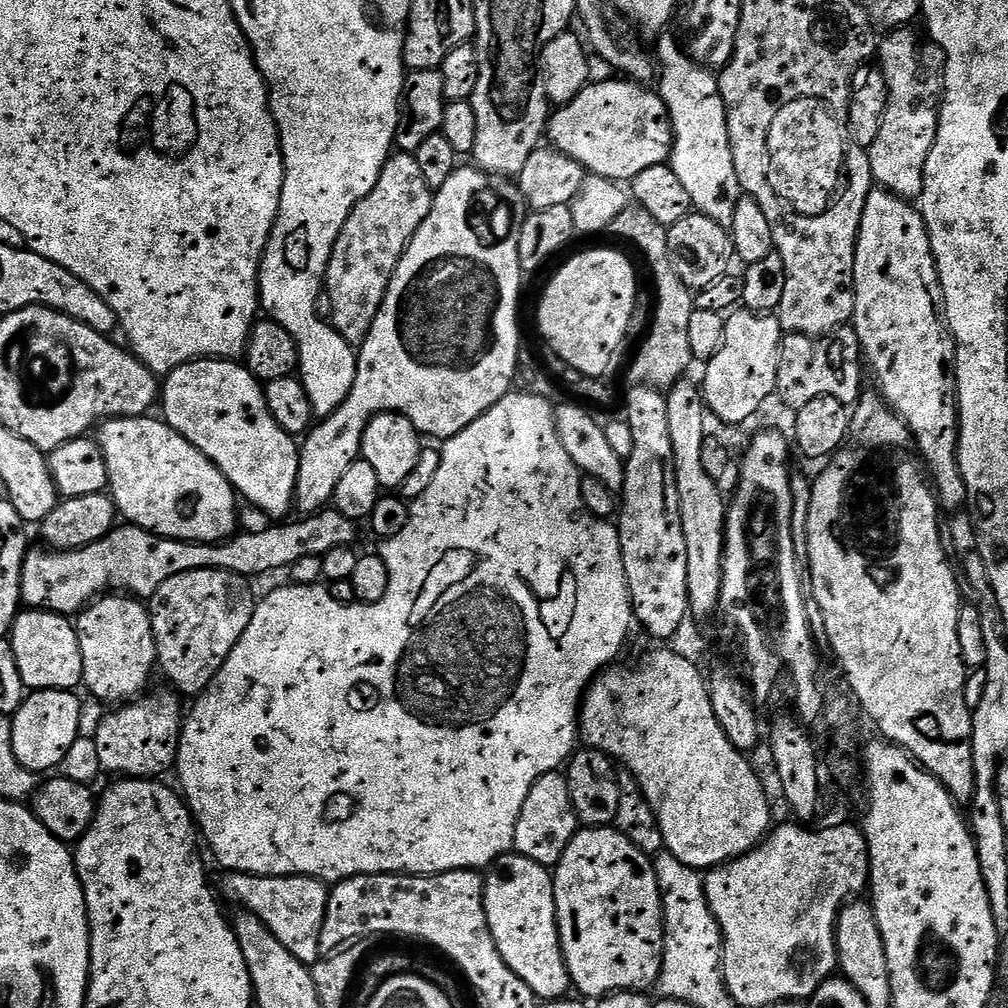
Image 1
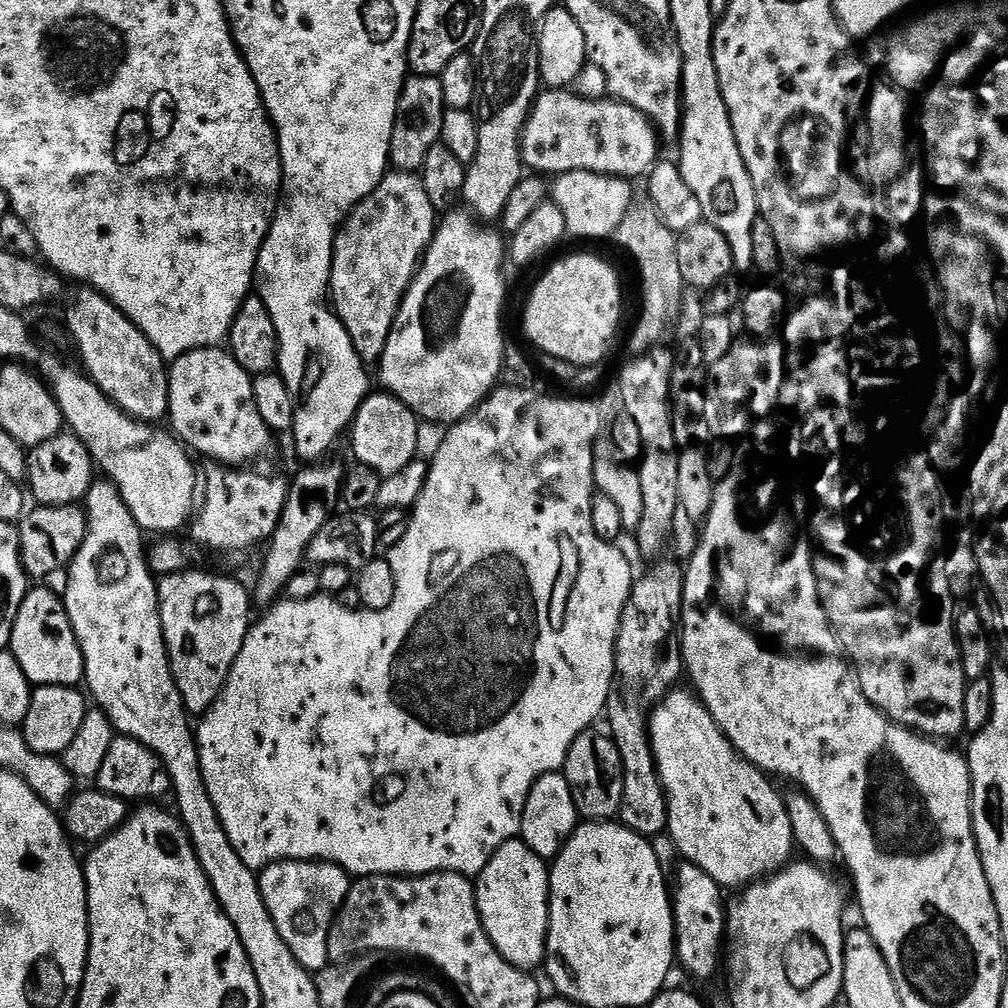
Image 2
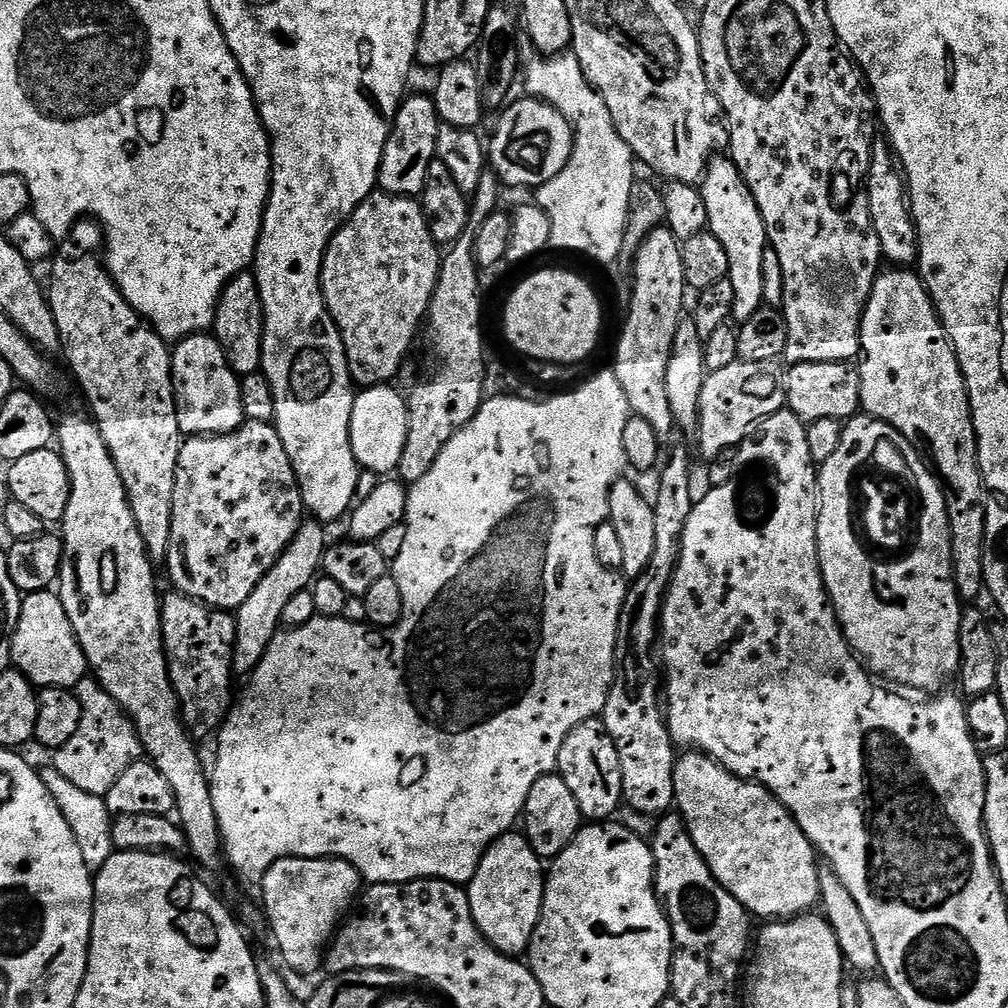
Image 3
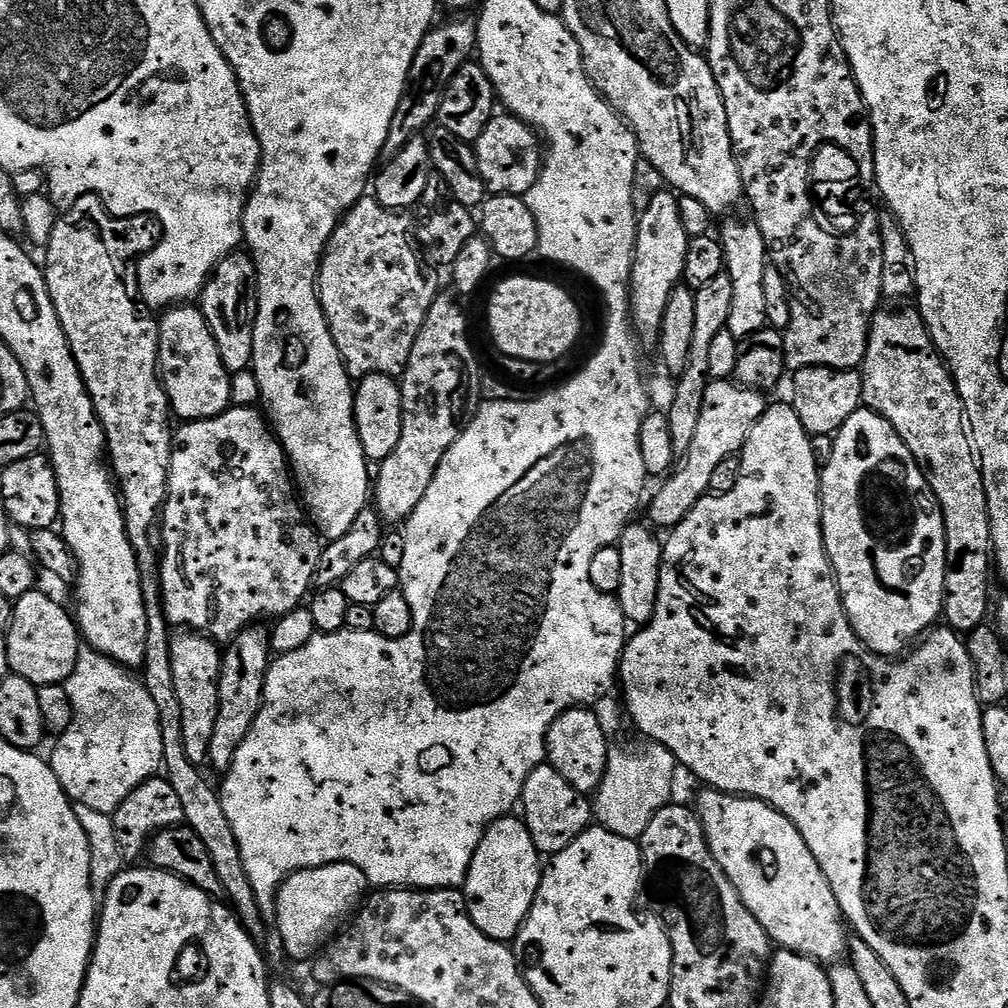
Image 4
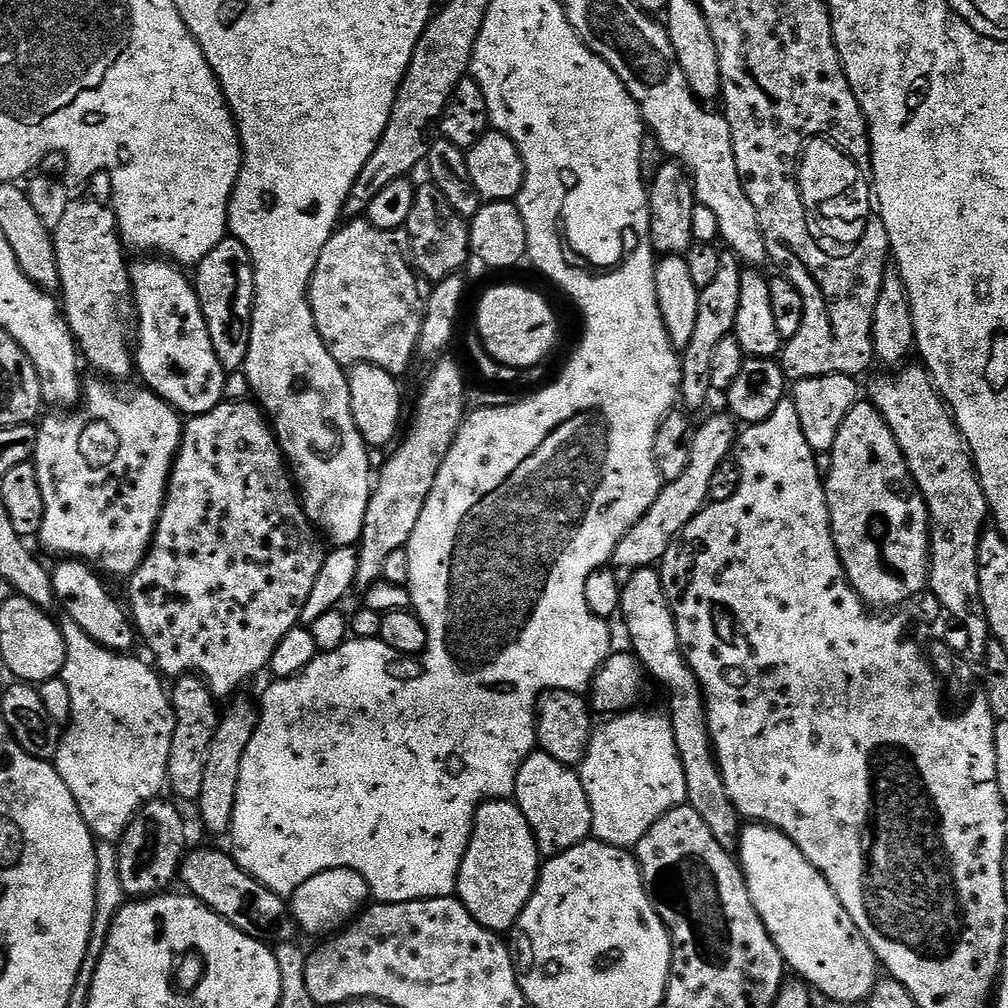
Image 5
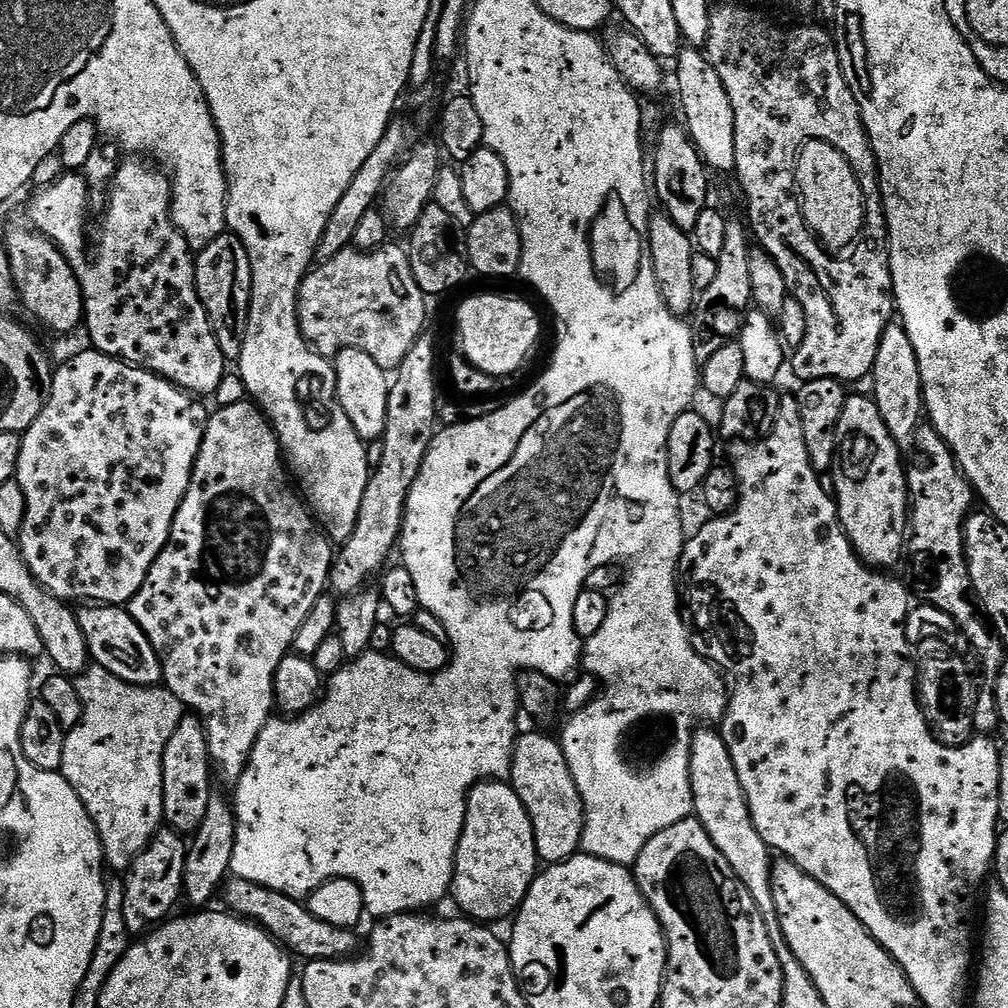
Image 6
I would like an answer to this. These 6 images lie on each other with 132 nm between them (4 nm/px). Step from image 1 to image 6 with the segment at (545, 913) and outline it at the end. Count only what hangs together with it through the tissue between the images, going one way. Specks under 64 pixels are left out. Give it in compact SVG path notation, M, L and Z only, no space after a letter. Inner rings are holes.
M486 780L474 785L468 792L468 800L466 802L466 812L464 814L464 825L462 826L462 834L458 842L458 850L456 851L456 864L454 866L454 874L452 875L452 887L450 889L451 899L456 899L456 904L461 908L465 917L471 918L477 922L492 922L488 920L504 920L513 915L519 909L520 903L526 898L526 894L532 885L532 879L538 875L538 857L536 854L536 843L534 842L534 826L530 822L530 814L526 814L526 806L522 806L522 798L518 798L518 794L512 788L511 783L501 782L499 780Z

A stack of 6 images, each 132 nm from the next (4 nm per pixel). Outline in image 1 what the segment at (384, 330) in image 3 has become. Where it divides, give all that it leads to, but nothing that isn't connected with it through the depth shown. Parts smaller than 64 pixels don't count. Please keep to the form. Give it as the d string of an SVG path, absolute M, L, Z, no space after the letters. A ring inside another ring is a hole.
M397 151L384 163L374 190L370 190L366 198L359 200L354 210L350 210L350 218L346 218L346 226L342 226L334 242L334 250L330 254L330 262L324 275L326 304L328 300L332 307L330 323L338 334L342 334L342 338L346 338L348 344L358 346L366 338L366 334L370 334L370 326L386 298L386 290L398 262L407 250L408 243L414 238L418 226L422 226L422 222L426 222L426 214L430 214L433 195L434 190L426 182L415 155Z

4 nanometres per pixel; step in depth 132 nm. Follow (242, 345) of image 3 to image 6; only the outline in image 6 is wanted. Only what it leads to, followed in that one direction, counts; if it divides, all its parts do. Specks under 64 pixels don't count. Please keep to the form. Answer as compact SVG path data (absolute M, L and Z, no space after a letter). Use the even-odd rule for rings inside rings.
M225 234L199 249L195 262L198 298L206 310L206 318L210 318L214 338L218 338L218 346L225 361L239 361L242 342L246 342L246 326L252 301L252 271L246 246L237 236Z

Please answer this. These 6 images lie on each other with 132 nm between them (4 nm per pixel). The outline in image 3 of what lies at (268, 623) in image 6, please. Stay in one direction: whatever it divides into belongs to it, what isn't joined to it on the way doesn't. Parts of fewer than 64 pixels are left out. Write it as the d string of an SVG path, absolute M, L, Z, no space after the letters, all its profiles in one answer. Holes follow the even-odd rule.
M245 419L238 430L228 432L225 436L190 436L180 445L178 454L178 470L174 478L174 522L170 522L170 550L166 561L166 569L172 575L171 587L188 596L191 600L199 600L210 608L235 610L254 594L254 586L262 582L262 578L278 562L278 558L290 546L290 542L306 519L304 499L300 493L300 481L296 479L296 471L290 462L290 454L286 454L286 446L282 446L282 438L278 434L275 423L267 424L257 420Z

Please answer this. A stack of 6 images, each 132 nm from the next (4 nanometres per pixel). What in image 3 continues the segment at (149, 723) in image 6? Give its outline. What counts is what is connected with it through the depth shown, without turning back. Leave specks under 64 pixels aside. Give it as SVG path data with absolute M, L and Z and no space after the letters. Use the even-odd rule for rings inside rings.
M96 679L81 680L74 691L82 706L82 722L78 722L74 738L70 738L66 746L55 749L53 756L56 757L50 760L50 764L58 770L58 774L74 782L74 786L103 797L128 767L141 759L140 736L128 713L122 711L120 704L110 698L108 691Z

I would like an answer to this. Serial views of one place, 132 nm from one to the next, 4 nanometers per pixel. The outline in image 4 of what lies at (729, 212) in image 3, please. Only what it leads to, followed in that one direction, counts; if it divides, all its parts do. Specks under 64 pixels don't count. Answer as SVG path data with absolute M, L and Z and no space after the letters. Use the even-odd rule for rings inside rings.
M732 220L724 228L722 235L726 262L726 275L732 279L734 286L734 306L730 310L727 331L734 334L736 340L750 338L768 324L766 318L766 294L762 290L762 280L766 278L766 270L770 266L768 248L760 233L760 227L754 222L739 224Z

